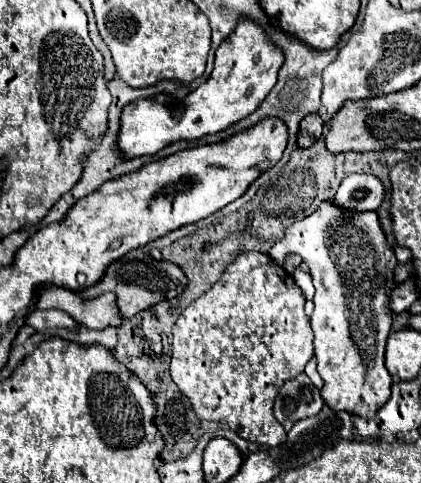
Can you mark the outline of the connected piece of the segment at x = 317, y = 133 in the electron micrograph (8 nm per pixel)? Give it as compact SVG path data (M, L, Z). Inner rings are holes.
M308 114L302 124L300 124L300 132L298 132L298 146L306 148L312 142L316 142L322 134L324 134L324 120L320 118L320 114Z

